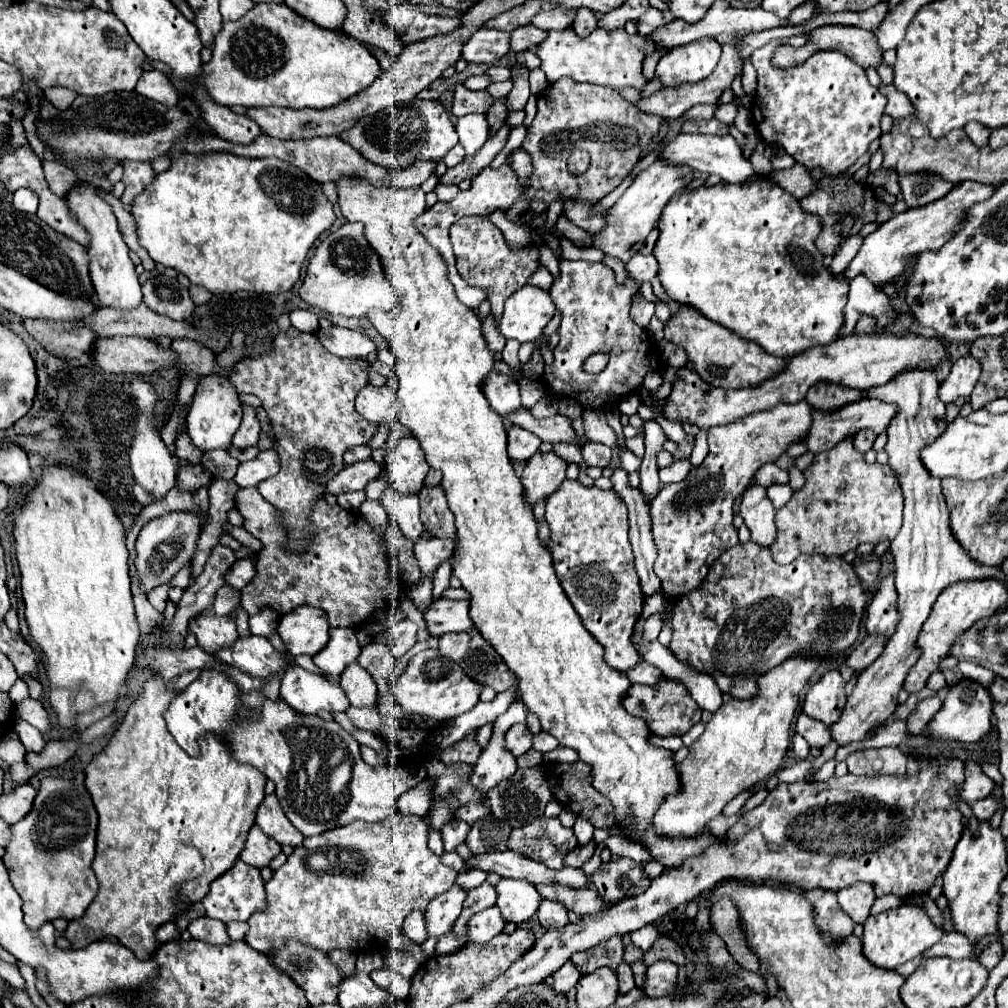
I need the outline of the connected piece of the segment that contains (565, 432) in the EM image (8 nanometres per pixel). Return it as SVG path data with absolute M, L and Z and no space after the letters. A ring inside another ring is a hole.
M520 409L518 413L510 413L510 417L506 417L506 425L518 425L526 431L536 433L542 441L562 441L562 443L570 443L574 441L576 445L584 445L586 439L574 439L574 429L572 429L572 421L568 417L562 415L554 415L548 419L536 419L532 417L530 409Z

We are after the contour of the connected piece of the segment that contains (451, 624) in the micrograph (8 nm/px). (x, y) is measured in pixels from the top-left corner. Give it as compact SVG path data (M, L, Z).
M438 599L430 609L424 613L426 629L432 637L440 637L444 633L458 633L472 629L474 623L468 615L468 601L452 601L452 599Z

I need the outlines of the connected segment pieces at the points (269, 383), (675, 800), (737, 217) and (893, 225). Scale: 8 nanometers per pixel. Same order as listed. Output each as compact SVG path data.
M294 327L288 331L280 331L274 339L272 351L268 355L256 359L244 359L236 363L236 373L230 377L238 393L252 393L262 399L262 407L268 413L272 433L276 439L274 451L280 455L282 469L278 475L262 481L258 485L260 495L278 511L282 525L286 529L286 545L284 549L292 555L306 553L310 539L314 539L314 525L310 523L310 513L316 501L324 495L326 483L344 469L344 451L356 445L366 445L378 427L366 423L362 415L354 409L356 393L368 383L368 367L366 359L340 359L328 353L314 333L302 333Z
M792 657L786 663L782 663L780 667L772 669L770 673L766 673L758 679L760 691L756 697L732 699L732 701L724 703L712 715L702 737L694 745L690 745L688 757L682 763L678 763L682 793L676 793L674 797L666 797L666 801L658 807L658 811L654 815L654 829L656 829L658 837L694 837L696 833L700 833L704 829L704 825L710 819L718 817L722 813L722 809L726 807L726 803L732 801L738 793L742 793L758 783L768 781L778 771L778 767L782 765L782 759L788 751L788 745L790 745L790 727L792 727L792 719L798 709L798 695L818 665L820 665L818 659L814 661L814 659Z
M768 177L746 185L720 181L712 187L676 193L658 221L660 235L654 245L658 279L672 301L698 309L706 319L758 343L774 357L792 357L812 345L836 341L844 321L848 283L822 267L824 257L814 245L820 229L818 217L804 213L798 199Z
M962 181L946 197L932 201L924 207L914 207L914 209L894 215L892 219L882 223L874 233L864 237L864 243L858 255L850 261L842 277L846 281L852 281L854 277L864 273L864 277L868 277L876 287L882 287L886 283L896 283L896 279L906 279L906 275L914 269L916 257L928 249L938 249L946 241L950 241L950 237L954 235L954 227L964 219L966 209L990 197L994 189L996 187L992 185L980 185L976 181Z

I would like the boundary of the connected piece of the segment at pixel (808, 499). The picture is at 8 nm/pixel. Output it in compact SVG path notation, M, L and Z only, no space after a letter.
M852 439L840 441L832 451L818 453L810 469L804 471L806 485L800 491L794 491L788 505L776 511L776 529L778 537L770 545L772 557L778 563L790 563L802 553L818 555L838 555L842 557L850 549L856 549L860 543L880 543L882 539L894 539L902 525L902 491L898 477L888 465L868 465L852 445Z

